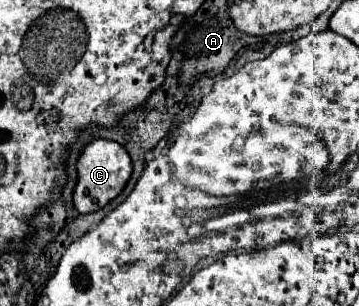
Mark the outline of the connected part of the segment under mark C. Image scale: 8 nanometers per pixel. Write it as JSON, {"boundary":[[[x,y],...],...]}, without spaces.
{"boundary":[[[92,139],[78,161],[78,183],[74,189],[74,207],[86,215],[92,211],[102,209],[108,205],[114,197],[120,195],[120,191],[126,187],[128,179],[132,175],[132,161],[130,155],[122,145],[116,141],[106,141],[106,139]]]}

